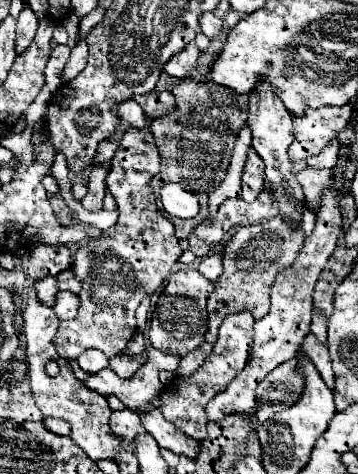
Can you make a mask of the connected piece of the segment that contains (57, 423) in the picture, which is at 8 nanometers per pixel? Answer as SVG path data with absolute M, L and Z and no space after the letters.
M46 417L46 419L44 419L44 425L46 425L52 433L56 433L56 435L70 435L70 425L66 423L66 421Z

